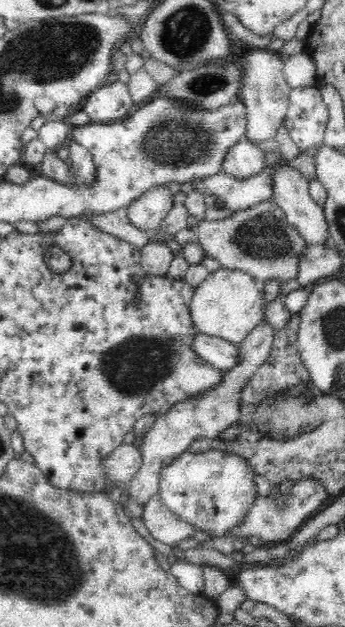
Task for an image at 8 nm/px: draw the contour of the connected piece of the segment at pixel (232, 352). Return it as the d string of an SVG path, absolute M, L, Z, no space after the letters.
M198 333L192 343L195 353L209 365L221 370L231 370L239 362L237 345L215 335Z

